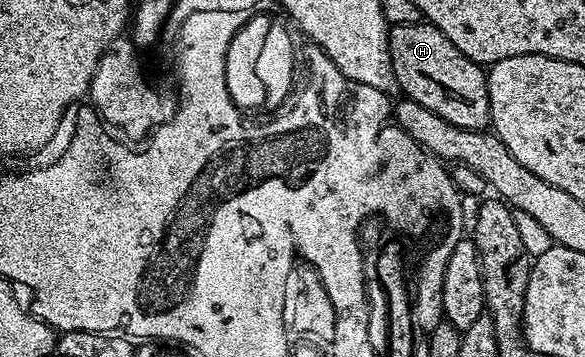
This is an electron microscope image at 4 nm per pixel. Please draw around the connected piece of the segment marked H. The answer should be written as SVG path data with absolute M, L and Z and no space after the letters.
M426 22L390 25L388 48L399 92L406 99L425 106L425 110L458 128L478 132L490 125L489 86L484 65L465 58L437 26Z

